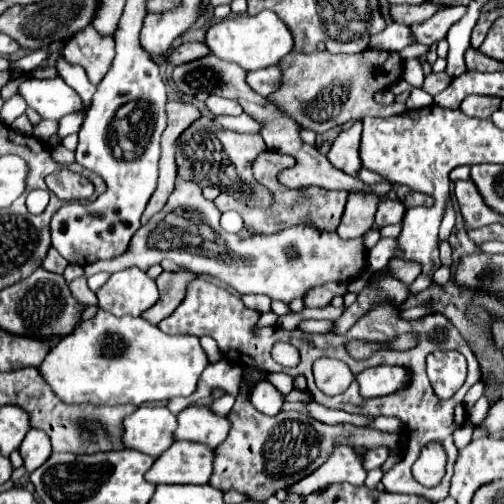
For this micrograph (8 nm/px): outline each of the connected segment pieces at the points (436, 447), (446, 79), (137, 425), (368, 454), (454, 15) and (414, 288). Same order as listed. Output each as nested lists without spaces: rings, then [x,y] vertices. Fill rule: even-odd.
[[[428,442],[412,466],[412,474],[424,486],[436,486],[446,474],[446,452],[440,442]]]
[[[432,72],[432,74],[426,76],[426,80],[422,84],[422,90],[428,92],[428,94],[432,94],[432,96],[436,96],[438,92],[442,92],[450,83],[451,78],[445,72]]]
[[[140,406],[124,420],[126,448],[140,450],[158,458],[174,444],[176,416],[166,406]]]
[[[380,446],[380,448],[372,448],[372,450],[366,450],[362,454],[362,466],[364,470],[372,470],[376,466],[382,466],[388,458],[388,448],[386,446]]]
[[[450,6],[450,8],[444,8],[440,14],[434,14],[428,22],[412,26],[412,34],[416,42],[432,46],[434,42],[442,40],[450,30],[450,26],[458,22],[466,14],[466,10],[468,10],[466,6]]]
[[[420,274],[410,286],[406,286],[408,288],[408,294],[412,296],[412,294],[418,294],[418,292],[422,292],[422,290],[426,290],[428,286],[432,284],[432,276],[426,276],[426,274]]]

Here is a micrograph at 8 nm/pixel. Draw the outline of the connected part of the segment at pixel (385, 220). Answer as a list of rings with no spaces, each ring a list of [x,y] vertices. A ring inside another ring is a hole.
[[[382,200],[380,206],[378,206],[378,212],[376,212],[376,226],[378,228],[384,228],[388,224],[400,224],[404,220],[404,214],[406,214],[406,206],[404,202],[400,200]]]

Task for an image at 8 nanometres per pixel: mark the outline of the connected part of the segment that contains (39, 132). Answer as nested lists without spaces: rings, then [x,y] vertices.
[[[44,120],[40,122],[38,126],[34,126],[34,136],[40,138],[42,142],[48,142],[48,138],[58,130],[58,122],[50,122],[50,120]]]

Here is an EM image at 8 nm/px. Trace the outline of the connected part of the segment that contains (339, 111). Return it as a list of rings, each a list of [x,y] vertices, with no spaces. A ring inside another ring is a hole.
[[[368,48],[358,54],[292,52],[288,58],[284,58],[284,62],[280,62],[280,68],[284,70],[284,86],[268,98],[292,114],[292,118],[296,118],[302,128],[310,128],[320,134],[348,122],[350,118],[372,116],[374,94],[400,80],[404,62],[398,52]],[[376,78],[380,78],[380,82],[374,82]]]

